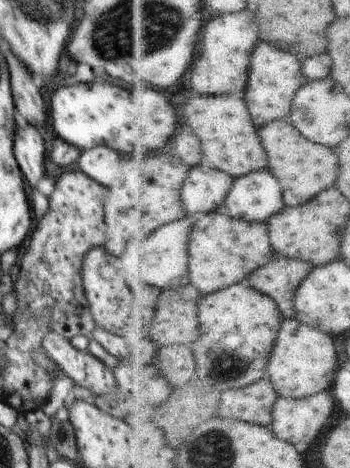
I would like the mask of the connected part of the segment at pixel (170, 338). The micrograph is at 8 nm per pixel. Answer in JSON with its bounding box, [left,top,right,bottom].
[150,284,204,348]

